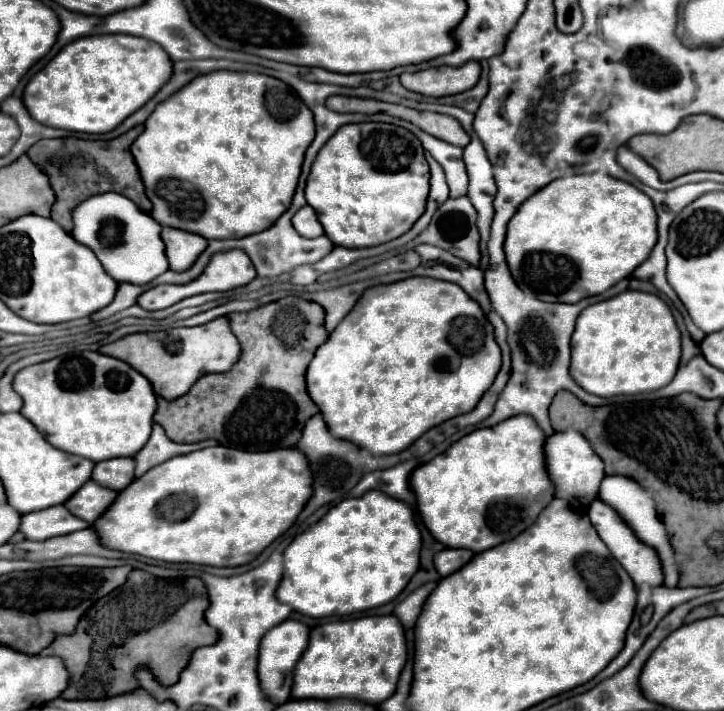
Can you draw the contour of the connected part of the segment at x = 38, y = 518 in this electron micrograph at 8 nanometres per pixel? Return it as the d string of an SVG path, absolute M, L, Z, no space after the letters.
M51 506L47 510L23 514L19 530L25 534L27 540L47 540L83 530L87 526L91 524L73 516L65 506Z

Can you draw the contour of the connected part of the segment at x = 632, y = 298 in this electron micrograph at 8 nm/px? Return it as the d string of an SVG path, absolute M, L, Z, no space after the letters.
M627 290L585 308L571 338L571 376L581 388L603 398L667 386L679 368L679 358L681 332L671 308L657 294L639 290Z

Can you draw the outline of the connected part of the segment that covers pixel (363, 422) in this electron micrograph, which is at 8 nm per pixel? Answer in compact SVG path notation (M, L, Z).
M411 276L405 280L393 282L393 284L371 286L363 292L359 302L351 310L351 314L347 314L347 318L343 318L343 322L335 328L335 332L331 332L329 342L325 342L317 350L315 358L311 360L309 370L307 370L307 388L309 388L309 396L313 398L313 402L317 406L321 406L321 414L333 434L337 434L339 438L351 440L359 448L363 446L363 450L367 450L371 454L397 454L397 452L405 450L407 446L411 446L429 428L439 426L441 422L455 418L459 414L471 412L473 406L479 402L479 398L491 388L495 374L499 372L499 366L501 366L501 350L495 342L493 326L485 318L481 306L469 294L465 294L465 290L461 290L461 286L455 286L455 284L443 282L443 280L435 280L435 278L431 280L431 278L423 278L423 276Z

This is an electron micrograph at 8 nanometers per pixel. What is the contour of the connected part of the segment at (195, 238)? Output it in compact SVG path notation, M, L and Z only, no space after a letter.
M163 226L161 238L167 246L167 258L171 270L187 270L195 258L207 248L207 240L199 238L199 234L187 234L187 230L175 230Z

